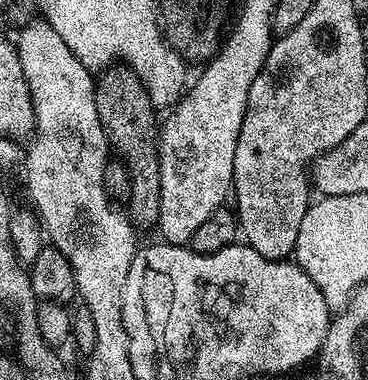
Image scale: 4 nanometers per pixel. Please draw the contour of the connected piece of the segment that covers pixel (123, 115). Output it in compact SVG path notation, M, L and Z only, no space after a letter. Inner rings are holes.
M113 65L103 68L95 80L95 85L98 121L102 121L102 129L105 137L108 138L109 148L115 154L116 151L120 154L117 155L119 162L124 163L130 173L130 193L126 200L126 214L132 220L132 226L137 229L143 229L143 227L155 228L160 221L160 186L162 185L158 119L156 123L157 108L153 107L148 91L142 85L142 81L129 67Z

